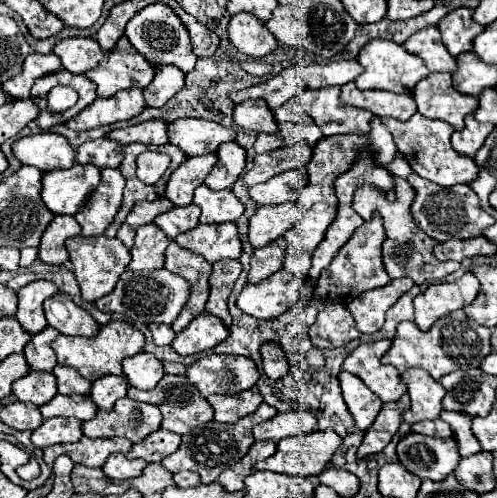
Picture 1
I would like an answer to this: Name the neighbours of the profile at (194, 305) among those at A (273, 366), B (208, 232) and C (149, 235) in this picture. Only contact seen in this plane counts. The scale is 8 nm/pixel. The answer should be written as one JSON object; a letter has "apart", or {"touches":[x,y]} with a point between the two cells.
{"A":"apart","B":{"touches":[192,252]},"C":{"touches":[164,253]}}

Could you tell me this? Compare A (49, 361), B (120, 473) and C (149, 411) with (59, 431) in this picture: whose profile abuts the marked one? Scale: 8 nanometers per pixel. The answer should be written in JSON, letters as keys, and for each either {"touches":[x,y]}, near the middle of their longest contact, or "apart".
{"A":"apart","B":"apart","C":{"touches":[81,429]}}

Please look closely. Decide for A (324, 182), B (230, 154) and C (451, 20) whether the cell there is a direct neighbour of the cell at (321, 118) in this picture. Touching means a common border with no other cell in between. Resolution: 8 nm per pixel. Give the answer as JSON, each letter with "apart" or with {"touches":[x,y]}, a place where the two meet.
{"A":{"touches":[352,133]},"B":"apart","C":"apart"}

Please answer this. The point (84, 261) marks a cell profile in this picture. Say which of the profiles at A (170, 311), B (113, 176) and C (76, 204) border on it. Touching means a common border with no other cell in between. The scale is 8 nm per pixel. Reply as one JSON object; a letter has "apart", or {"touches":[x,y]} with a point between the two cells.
{"A":{"touches":[113,289]},"B":{"touches":[91,236]},"C":"apart"}

